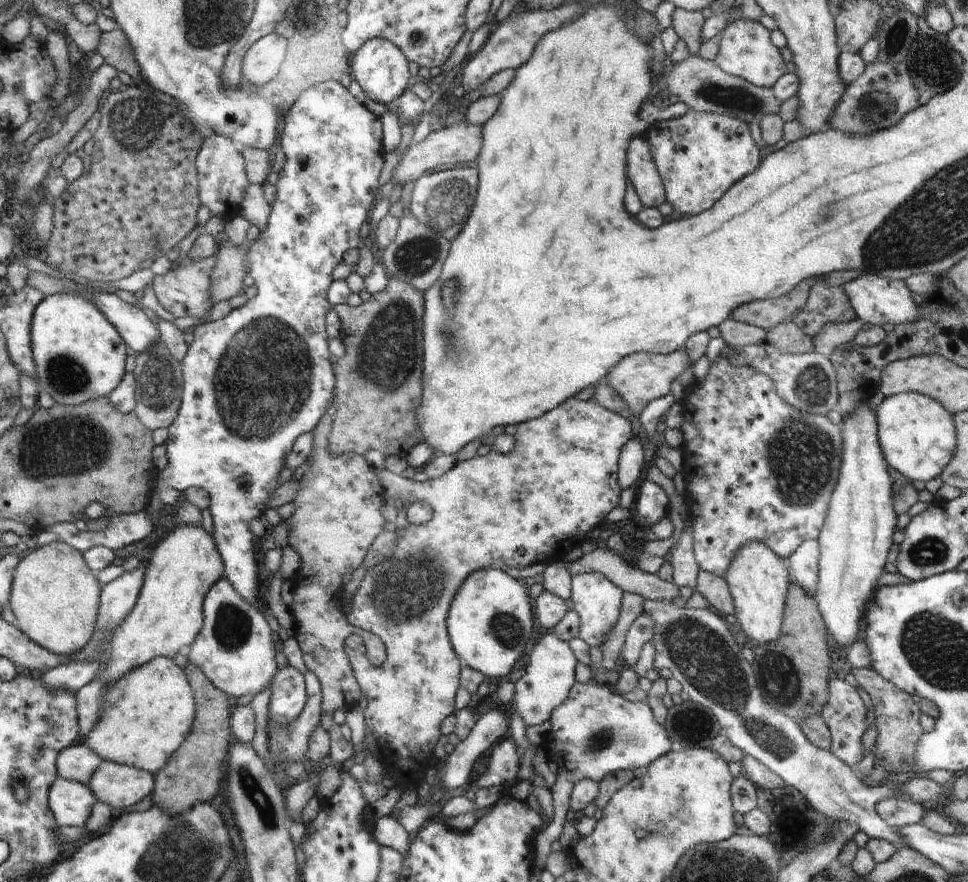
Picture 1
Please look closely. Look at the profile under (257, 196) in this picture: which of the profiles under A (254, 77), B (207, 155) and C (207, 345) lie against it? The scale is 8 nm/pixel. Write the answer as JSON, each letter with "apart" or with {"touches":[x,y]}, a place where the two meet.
{"A":"apart","B":{"touches":[241,197]},"C":{"touches":[267,218]}}

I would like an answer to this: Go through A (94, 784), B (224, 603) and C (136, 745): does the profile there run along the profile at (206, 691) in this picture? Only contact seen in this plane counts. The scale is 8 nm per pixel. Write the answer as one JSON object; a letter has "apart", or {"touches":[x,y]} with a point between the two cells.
{"A":{"touches":[154,783]},"B":{"touches":[207,676]},"C":{"touches":[194,721]}}

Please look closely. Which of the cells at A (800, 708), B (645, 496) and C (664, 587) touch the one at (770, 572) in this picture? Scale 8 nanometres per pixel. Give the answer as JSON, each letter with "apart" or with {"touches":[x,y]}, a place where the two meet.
{"A":{"touches":[782,618]},"B":"apart","C":"apart"}

